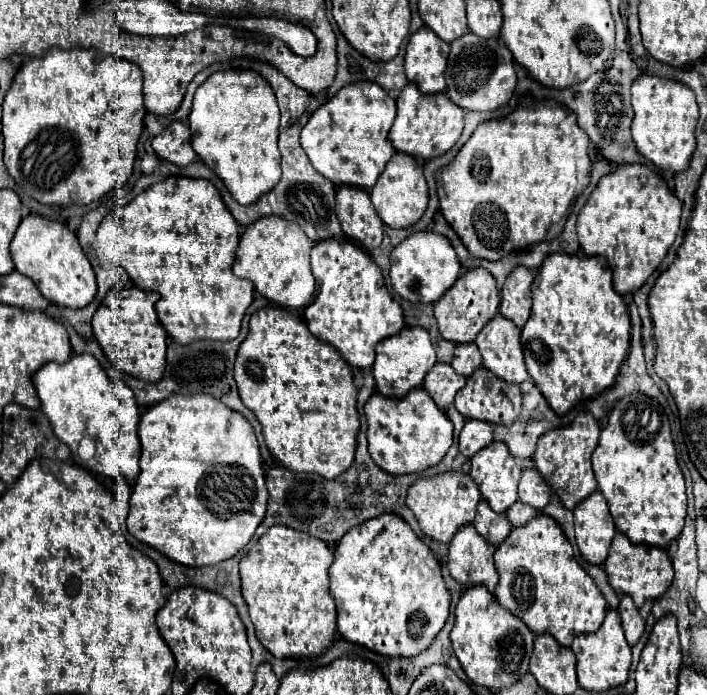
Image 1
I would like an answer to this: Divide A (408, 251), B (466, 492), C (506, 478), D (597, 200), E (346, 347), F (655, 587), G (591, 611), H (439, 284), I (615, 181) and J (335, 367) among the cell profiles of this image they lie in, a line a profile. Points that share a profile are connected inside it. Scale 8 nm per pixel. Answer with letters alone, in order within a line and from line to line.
A H
B
C
D I
E
F
G
J

